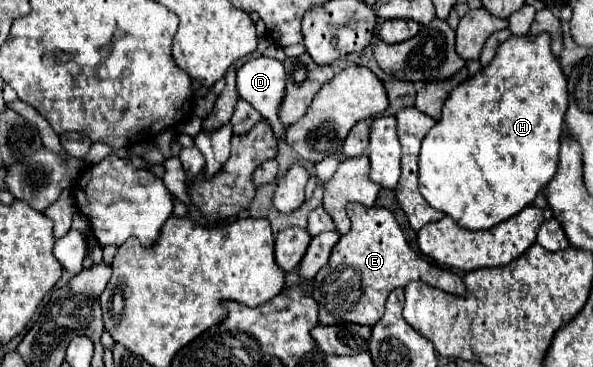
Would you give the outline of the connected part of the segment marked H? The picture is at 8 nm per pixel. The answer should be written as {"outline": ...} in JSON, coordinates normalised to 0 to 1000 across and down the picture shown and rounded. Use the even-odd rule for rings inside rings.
{"outline":[[[926,90],[862,95],[841,123],[831,166],[771,232],[750,286],[747,319],[717,368],[707,417],[707,520],[717,548],[764,591],[777,619],[828,624],[899,553],[902,531],[929,493],[943,444],[949,319],[956,308],[956,215],[929,144]]]}

